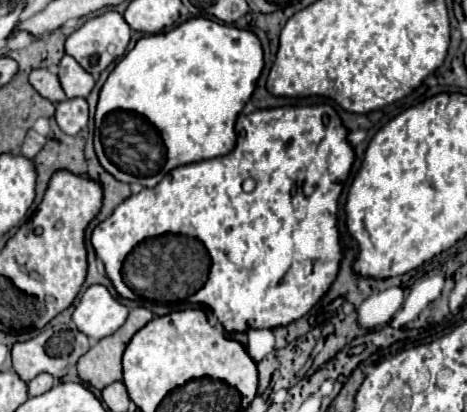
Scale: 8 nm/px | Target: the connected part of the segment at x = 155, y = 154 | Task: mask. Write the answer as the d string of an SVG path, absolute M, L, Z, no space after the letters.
M191 18L177 28L143 36L107 76L95 112L94 149L101 166L121 182L157 186L177 166L225 156L235 148L235 120L253 94L263 70L259 38L249 30L219 24L209 18Z

